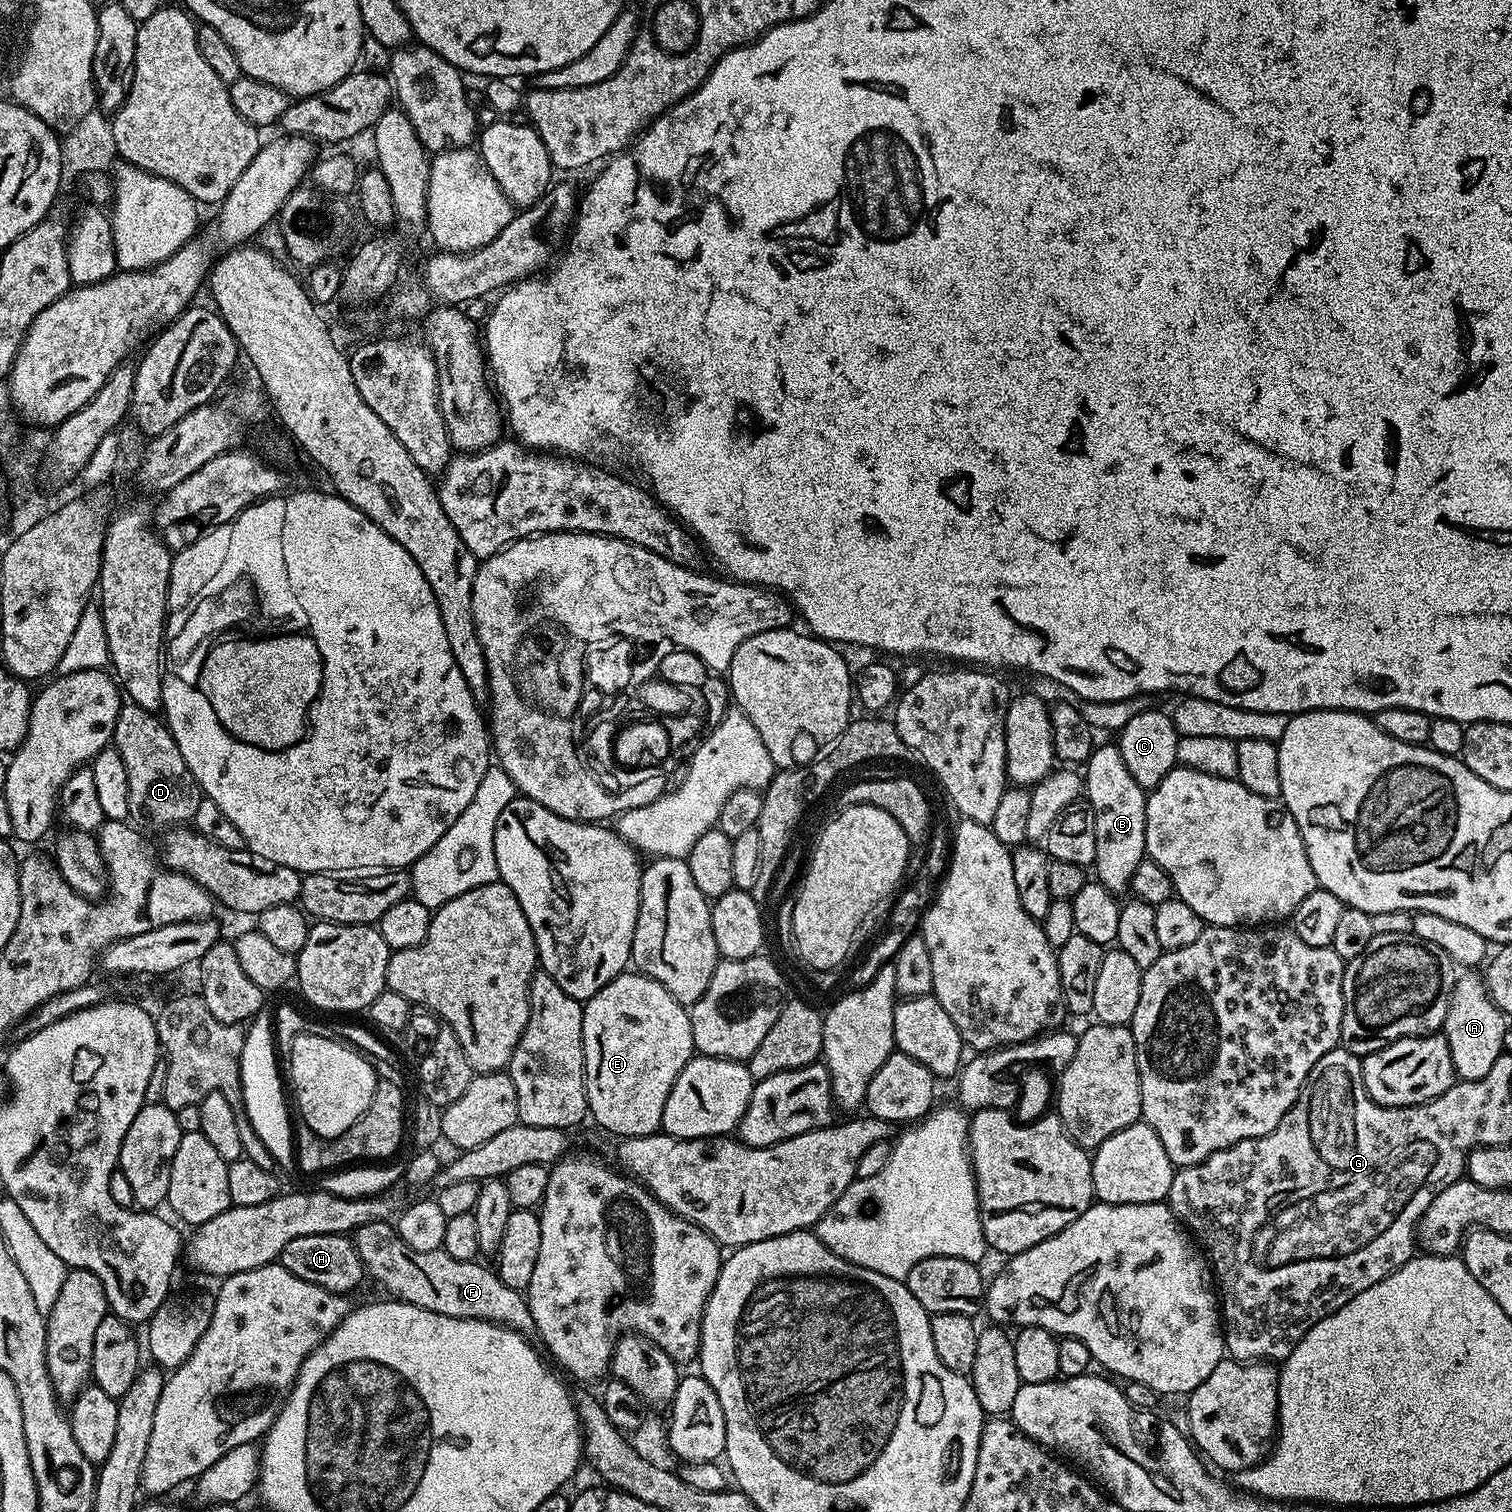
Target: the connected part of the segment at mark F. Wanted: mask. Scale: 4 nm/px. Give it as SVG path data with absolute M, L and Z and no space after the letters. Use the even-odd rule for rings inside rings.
M370 1222L357 1228L354 1233L356 1249L364 1263L364 1271L385 1288L389 1297L413 1304L422 1310L430 1310L434 1314L446 1314L450 1318L470 1318L485 1320L491 1324L500 1324L504 1328L513 1328L516 1332L532 1338L536 1336L534 1314L530 1314L527 1295L519 1288L506 1286L502 1278L491 1267L483 1268L476 1260L459 1260L450 1258L443 1250L410 1250L406 1242L396 1233L395 1227L388 1222Z

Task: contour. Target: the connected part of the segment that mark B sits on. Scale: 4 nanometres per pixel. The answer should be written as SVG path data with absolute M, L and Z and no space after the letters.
M1115 743L1093 747L1082 775L1086 802L1094 810L1095 879L1112 892L1127 893L1138 862L1146 859L1146 789L1134 782Z

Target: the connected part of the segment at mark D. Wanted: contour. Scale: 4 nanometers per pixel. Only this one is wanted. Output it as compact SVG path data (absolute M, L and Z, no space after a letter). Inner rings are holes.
M128 702L120 709L112 739L118 754L122 754L122 762L126 765L126 783L130 785L128 820L144 830L149 830L148 828L167 830L191 822L198 810L202 793L190 766L186 766L186 758L182 758L182 750L178 750L176 740L167 723L157 713L147 712L142 710L142 706Z

